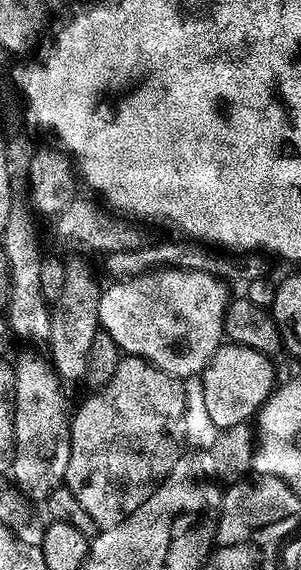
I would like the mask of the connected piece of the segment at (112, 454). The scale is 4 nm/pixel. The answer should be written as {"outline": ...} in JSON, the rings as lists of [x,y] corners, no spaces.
{"outline":[[[124,356],[114,370],[114,378],[108,385],[92,394],[80,404],[80,410],[70,418],[70,462],[66,462],[63,487],[78,498],[86,514],[98,522],[103,530],[118,526],[164,481],[166,474],[174,470],[174,462],[185,455],[184,435],[188,432],[188,396],[184,393],[183,379],[158,370],[150,362],[137,356]]]}

